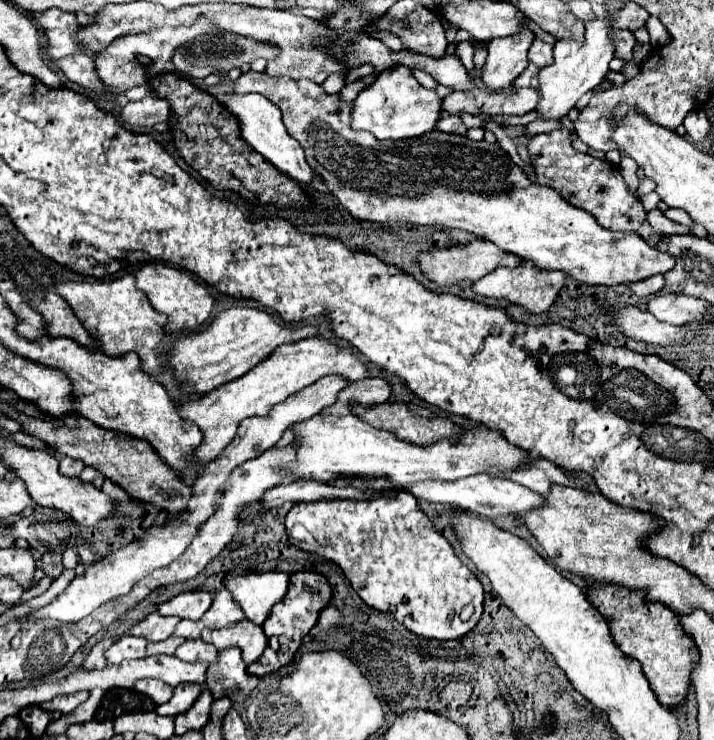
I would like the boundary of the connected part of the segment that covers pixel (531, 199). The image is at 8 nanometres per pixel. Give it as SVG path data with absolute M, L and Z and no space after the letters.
M248 71L248 73L242 73L238 77L238 81L234 83L234 93L260 93L264 95L266 99L270 99L274 105L280 107L282 111L282 121L288 129L288 133L302 145L304 153L306 153L306 161L308 165L324 179L328 191L352 213L352 217L356 219L366 219L366 221L374 221L374 223L382 223L382 225L392 225L392 223L414 223L414 225L440 225L440 227L448 227L448 229L464 229L464 231L470 231L474 233L476 237L480 239L488 239L492 241L494 245L498 245L500 249L512 253L512 255L518 255L520 259L526 259L526 261L532 261L538 269L544 269L544 271L564 271L568 273L570 277L578 279L580 283L586 283L586 285L602 285L602 287L614 287L614 285L630 285L630 283L636 283L636 281L644 281L652 275L658 275L658 273L666 273L674 267L676 259L670 255L670 253L662 253L654 247L650 247L640 235L636 233L624 233L624 231L608 231L604 227L600 227L596 223L596 219L586 213L586 211L580 211L572 205L568 205L554 189L550 187L544 187L544 185L536 185L536 183L530 183L526 173L514 165L508 157L508 153L498 145L498 143L488 143L488 141L470 141L468 137L460 137L460 135L452 135L452 133L440 133L438 129L432 129L420 137L414 137L414 139L404 139L404 141L380 141L376 139L372 133L366 133L366 131L352 131L350 129L350 103L344 103L338 95L328 95L324 93L322 85L316 85L312 83L310 79L300 79L300 81L292 81L288 77L268 77L266 73L256 73L256 71Z

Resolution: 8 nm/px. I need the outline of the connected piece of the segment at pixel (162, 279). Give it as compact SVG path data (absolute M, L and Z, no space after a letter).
M148 263L142 269L138 269L136 271L136 287L146 293L146 297L150 299L150 305L158 313L168 315L168 319L170 319L170 323L166 325L168 333L198 331L210 319L212 309L214 309L214 297L208 293L204 283L196 281L186 271L164 265L164 263Z

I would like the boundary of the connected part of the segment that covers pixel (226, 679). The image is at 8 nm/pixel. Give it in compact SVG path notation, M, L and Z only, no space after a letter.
M228 647L218 653L214 665L206 673L206 689L214 699L228 697L232 703L242 703L258 685L254 675L248 675L246 663L240 657L240 649Z

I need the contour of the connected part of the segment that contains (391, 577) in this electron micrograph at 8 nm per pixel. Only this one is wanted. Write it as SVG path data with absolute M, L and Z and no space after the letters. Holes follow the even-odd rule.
M402 491L390 499L374 501L316 501L316 503L298 503L286 515L286 531L292 545L302 551L316 553L332 563L336 563L352 589L360 599L376 611L390 613L398 623L402 623L414 635L426 639L460 639L472 631L482 615L484 591L476 575L456 557L452 545L436 531L428 515L418 507L416 497ZM464 605L472 605L472 617L462 623L458 619Z

